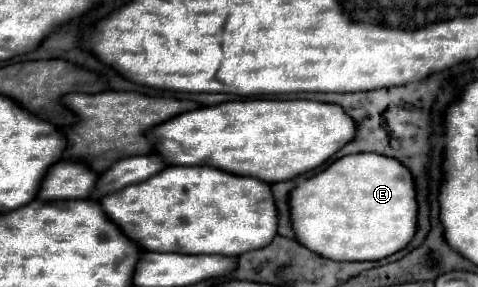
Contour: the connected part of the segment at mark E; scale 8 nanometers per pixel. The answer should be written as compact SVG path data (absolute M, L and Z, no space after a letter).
M351 154L301 182L291 192L295 238L331 260L381 260L403 250L417 234L415 178L397 158Z

